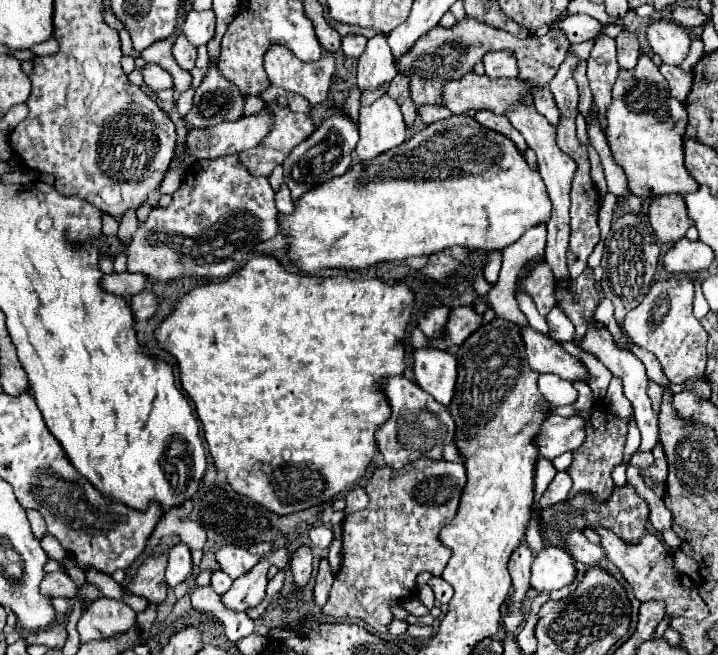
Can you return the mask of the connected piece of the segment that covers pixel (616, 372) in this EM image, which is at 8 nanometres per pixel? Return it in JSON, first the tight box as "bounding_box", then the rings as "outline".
{"bounding_box":[580,323,658,451],"outline":[[[592,323],[586,337],[582,339],[582,345],[580,345],[584,351],[596,355],[604,367],[612,373],[612,377],[618,377],[622,379],[622,387],[624,387],[624,395],[626,399],[632,403],[634,407],[634,419],[638,423],[638,429],[642,433],[642,441],[640,441],[640,447],[638,451],[652,451],[654,445],[658,443],[658,417],[652,415],[652,405],[650,405],[650,397],[646,393],[646,385],[648,385],[648,377],[646,377],[646,371],[644,371],[644,365],[640,363],[640,359],[636,359],[632,353],[628,351],[620,351],[614,341],[612,341],[612,335],[608,329],[602,329],[600,323]]]}

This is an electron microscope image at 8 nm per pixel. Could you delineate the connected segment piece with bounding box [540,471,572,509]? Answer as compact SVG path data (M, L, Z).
M566 471L556 473L556 477L552 479L552 483L548 485L548 489L544 491L544 495L540 499L540 509L548 509L548 507L564 501L570 491L570 485L572 485L572 479L566 475Z

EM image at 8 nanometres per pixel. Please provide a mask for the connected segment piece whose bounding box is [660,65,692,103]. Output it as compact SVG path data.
M662 65L660 73L666 77L666 81L670 85L670 93L680 103L684 103L684 99L688 97L688 91L692 87L692 75L686 73L686 71L682 71L680 67L672 67L672 65Z

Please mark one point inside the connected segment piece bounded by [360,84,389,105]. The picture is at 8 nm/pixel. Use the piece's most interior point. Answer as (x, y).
(367, 97)

